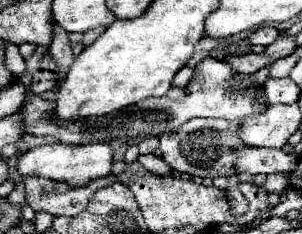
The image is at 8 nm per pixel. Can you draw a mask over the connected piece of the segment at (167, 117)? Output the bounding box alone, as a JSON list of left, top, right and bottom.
[24,26,270,152]

